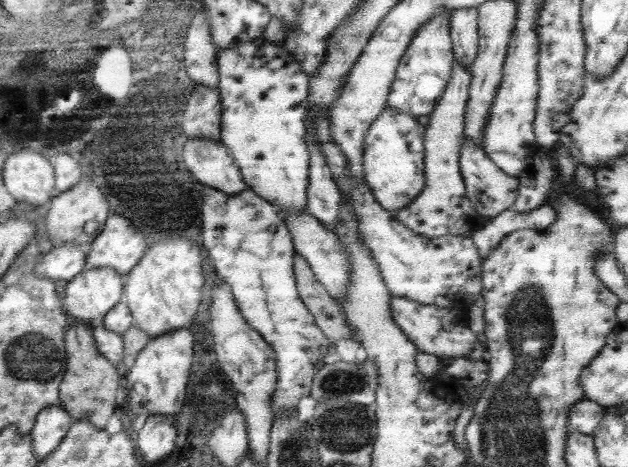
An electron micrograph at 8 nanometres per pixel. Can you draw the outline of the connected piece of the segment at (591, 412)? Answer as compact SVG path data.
M583 398L571 406L567 415L567 430L576 431L587 436L592 436L600 426L602 418L605 417L604 408L597 402Z

